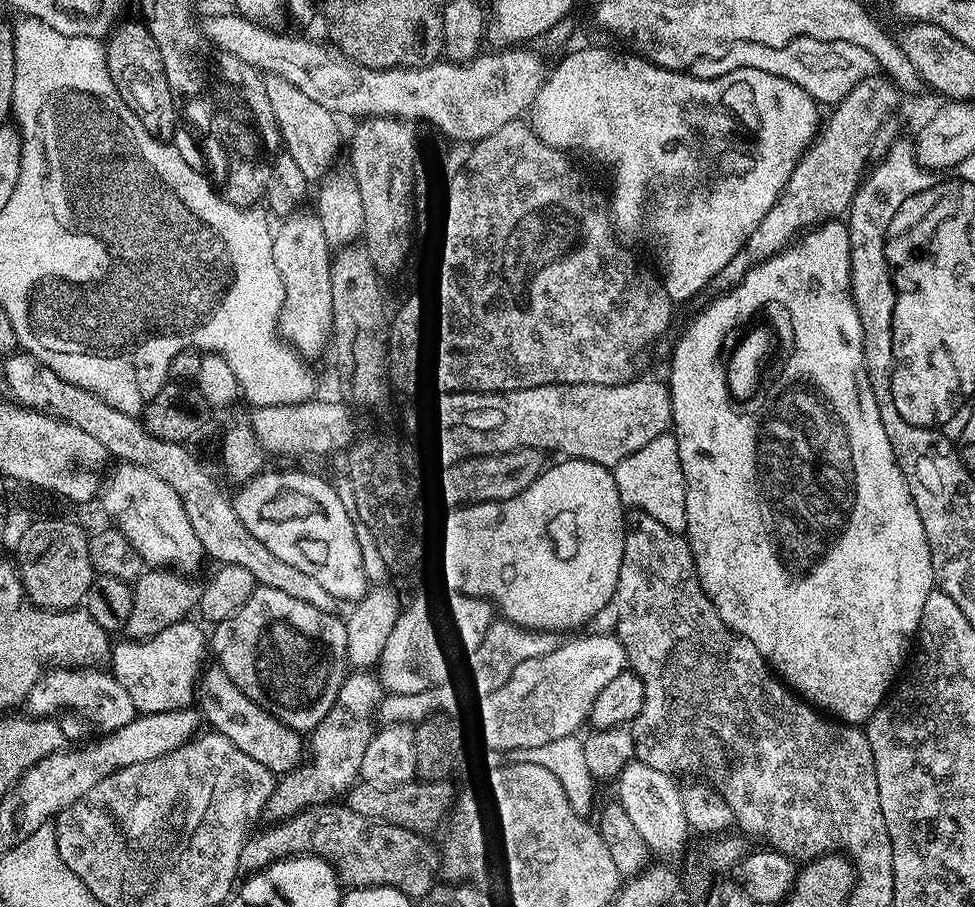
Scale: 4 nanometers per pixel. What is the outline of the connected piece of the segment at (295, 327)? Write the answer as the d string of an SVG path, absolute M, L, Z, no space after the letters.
M315 211L296 212L288 216L280 224L277 232L273 231L270 236L270 247L272 250L272 262L274 270L280 279L282 295L280 297L280 310L276 317L275 327L283 343L296 349L301 357L309 358L321 351L325 346L326 333L329 327L330 298L328 297L328 281L326 279L326 256L324 248L326 241L320 231L320 220Z

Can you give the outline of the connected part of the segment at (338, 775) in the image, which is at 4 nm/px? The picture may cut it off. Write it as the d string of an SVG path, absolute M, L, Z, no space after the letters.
M352 670L340 684L332 700L330 712L307 737L306 752L312 761L301 762L296 769L281 775L275 781L270 798L264 803L263 819L268 822L288 820L315 804L331 804L343 797L353 784L357 783L362 754L374 731L368 725L368 711L379 709L382 689L379 679L368 670Z

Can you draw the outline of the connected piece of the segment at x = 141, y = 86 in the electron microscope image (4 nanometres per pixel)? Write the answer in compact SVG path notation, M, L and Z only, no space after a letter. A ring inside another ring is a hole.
M139 19L117 23L106 37L104 53L110 78L118 82L120 97L131 112L142 122L142 126L151 136L168 138L177 127L178 104L164 77L164 67L156 49L156 43L148 33L147 24ZM125 23L125 24L124 24ZM176 104L177 108L176 108Z

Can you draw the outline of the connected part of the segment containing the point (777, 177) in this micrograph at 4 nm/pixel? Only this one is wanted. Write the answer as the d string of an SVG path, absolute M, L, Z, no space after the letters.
M580 48L577 52L562 57L560 65L557 68L555 65L549 71L547 82L536 95L534 126L547 144L553 144L556 148L565 149L572 154L585 152L612 171L612 184L616 189L613 190L612 196L610 192L610 210L614 215L615 225L625 237L628 235L636 240L648 239L649 246L656 251L656 260L660 263L658 272L664 281L668 297L674 302L680 302L698 295L708 283L711 285L722 270L722 266L726 266L726 262L730 262L730 258L738 254L738 250L748 241L748 235L758 230L762 218L770 214L770 206L778 202L786 182L790 182L790 174L794 174L794 166L798 166L805 150L811 146L822 127L822 112L820 116L822 108L816 99L806 94L806 90L802 90L802 86L778 74L766 74L766 70L739 68L713 80L704 80L699 74L689 74L687 71L675 68L659 68L657 64L651 64L643 56L637 56L628 50L623 51Z

